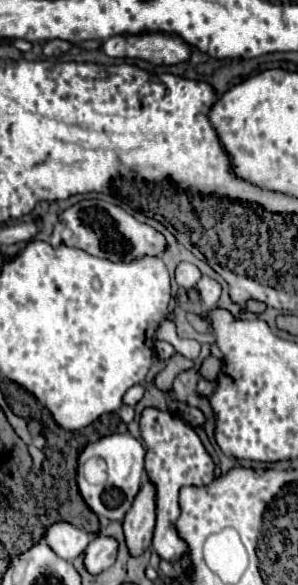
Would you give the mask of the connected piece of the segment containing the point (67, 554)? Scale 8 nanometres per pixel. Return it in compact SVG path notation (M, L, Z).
M69 522L51 524L49 532L45 534L45 540L59 558L69 562L73 562L79 554L83 554L87 544L91 542L89 534L83 528L77 528Z

